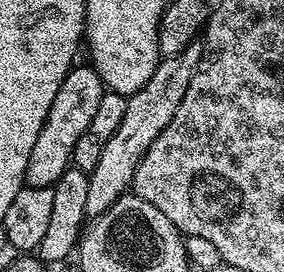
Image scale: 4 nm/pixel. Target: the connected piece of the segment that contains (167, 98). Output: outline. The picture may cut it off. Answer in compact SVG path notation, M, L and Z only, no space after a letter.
M203 40L191 41L178 55L163 58L154 75L150 75L150 80L128 98L126 115L118 131L114 131L114 135L110 135L110 143L102 147L98 167L88 173L86 211L89 218L95 219L110 211L110 207L114 207L114 203L131 190L138 163L142 163L146 151L150 151L150 143L154 143L154 139L166 131L170 119L174 119L174 111L178 111L178 103L182 103L182 98L186 96L186 87L190 87L190 79L194 79L203 54Z

